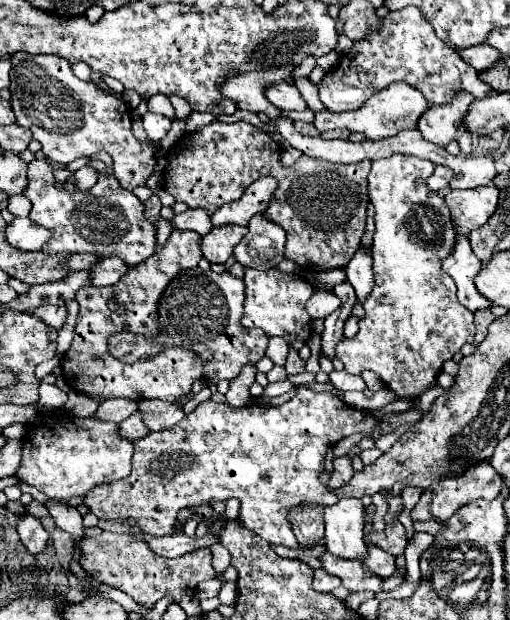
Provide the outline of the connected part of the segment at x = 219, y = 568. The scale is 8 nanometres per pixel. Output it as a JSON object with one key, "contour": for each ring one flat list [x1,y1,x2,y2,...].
{"contour":[[211,547,211,551,213,551,213,569,217,571,217,573,223,573,227,567,229,567,229,553,225,551,225,547]]}

